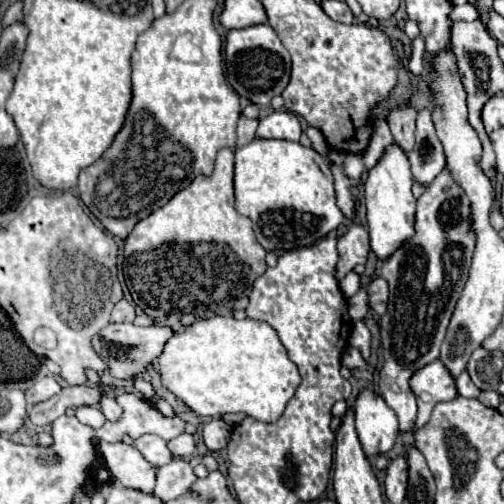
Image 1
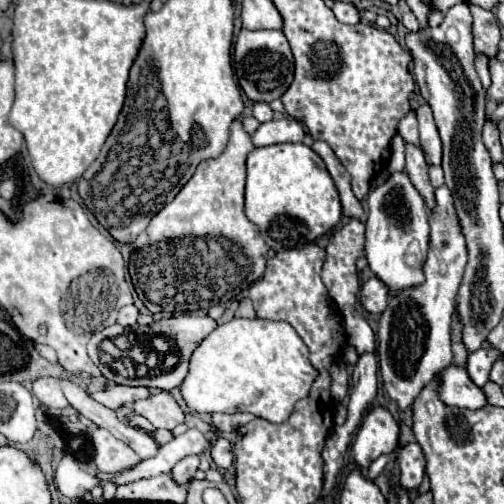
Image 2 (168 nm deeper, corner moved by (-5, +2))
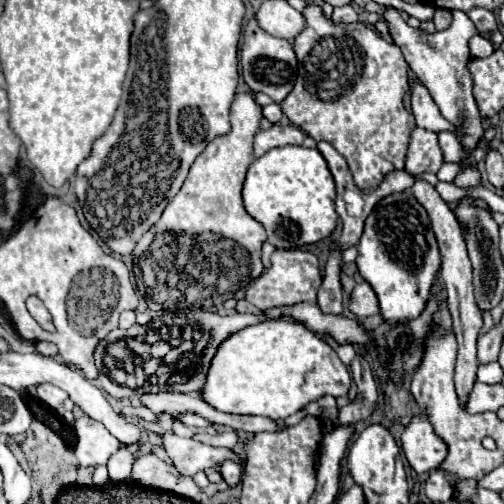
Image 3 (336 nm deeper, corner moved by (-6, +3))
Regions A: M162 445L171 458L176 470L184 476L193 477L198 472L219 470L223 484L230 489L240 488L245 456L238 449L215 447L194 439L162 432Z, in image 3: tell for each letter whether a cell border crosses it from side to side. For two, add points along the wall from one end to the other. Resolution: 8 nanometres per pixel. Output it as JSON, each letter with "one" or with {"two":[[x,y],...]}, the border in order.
{"A":{"two":[[218,469],[228,459],[233,460],[242,469]]}}

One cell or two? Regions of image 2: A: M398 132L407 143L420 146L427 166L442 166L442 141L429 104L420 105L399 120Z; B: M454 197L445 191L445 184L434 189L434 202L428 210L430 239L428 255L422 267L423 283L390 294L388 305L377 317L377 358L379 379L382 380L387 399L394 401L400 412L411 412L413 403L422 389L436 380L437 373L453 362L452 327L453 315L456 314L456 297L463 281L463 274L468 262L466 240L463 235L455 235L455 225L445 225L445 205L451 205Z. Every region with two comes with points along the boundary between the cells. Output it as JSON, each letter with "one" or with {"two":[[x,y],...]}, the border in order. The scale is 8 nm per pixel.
{"A":{"two":[[416,111],[417,128],[420,145]]},"B":"one"}

